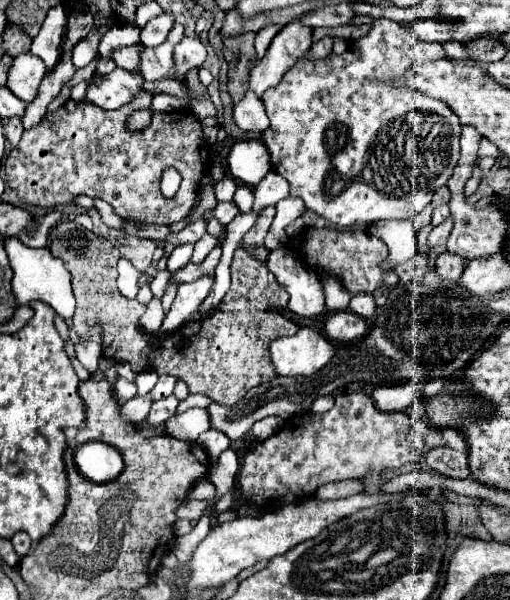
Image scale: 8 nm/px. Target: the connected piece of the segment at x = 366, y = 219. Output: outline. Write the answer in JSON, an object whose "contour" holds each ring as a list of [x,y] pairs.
{"contour":[[[375,19],[371,31],[341,57],[343,65],[335,71],[325,61],[299,59],[277,87],[263,93],[261,99],[271,125],[263,131],[261,141],[269,149],[273,171],[289,181],[291,195],[301,197],[307,209],[325,217],[331,225],[349,227],[355,221],[371,225],[379,219],[413,219],[431,203],[433,193],[451,179],[461,153],[461,125],[443,101],[403,87],[399,77],[415,63],[445,57],[443,47],[411,37],[395,21]]]}

